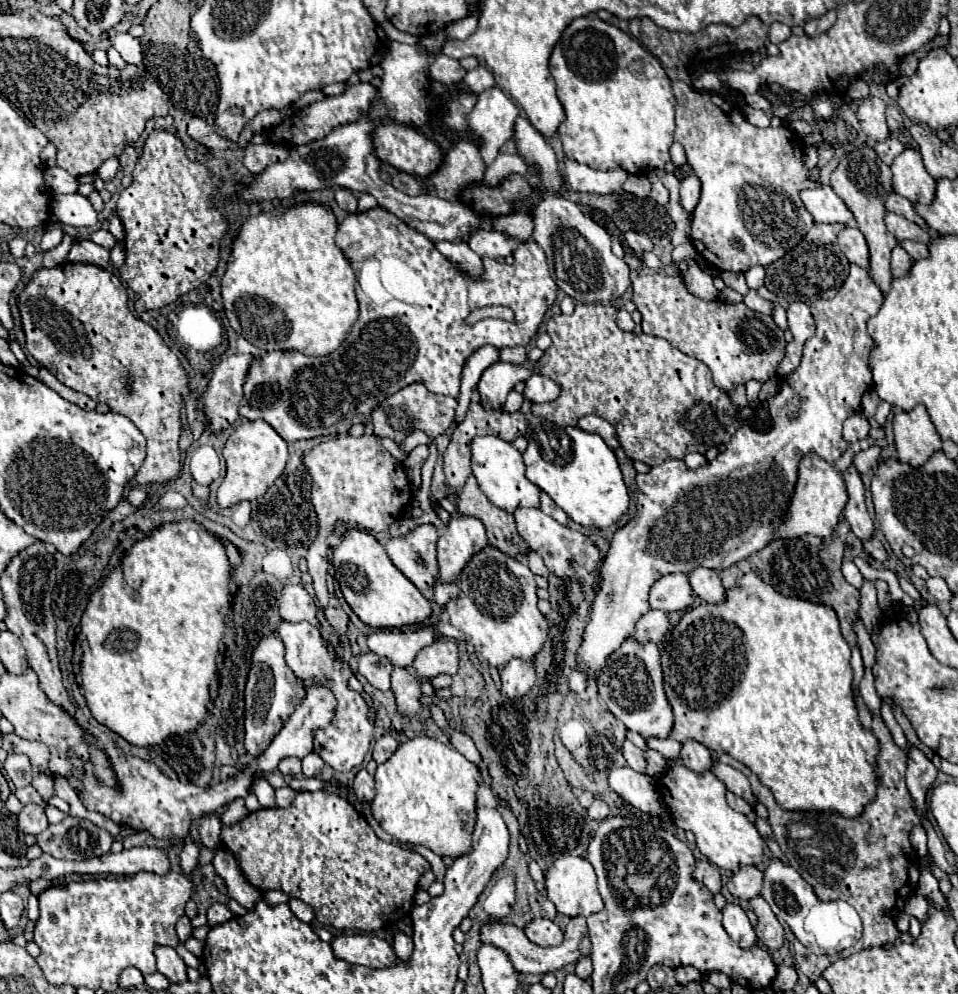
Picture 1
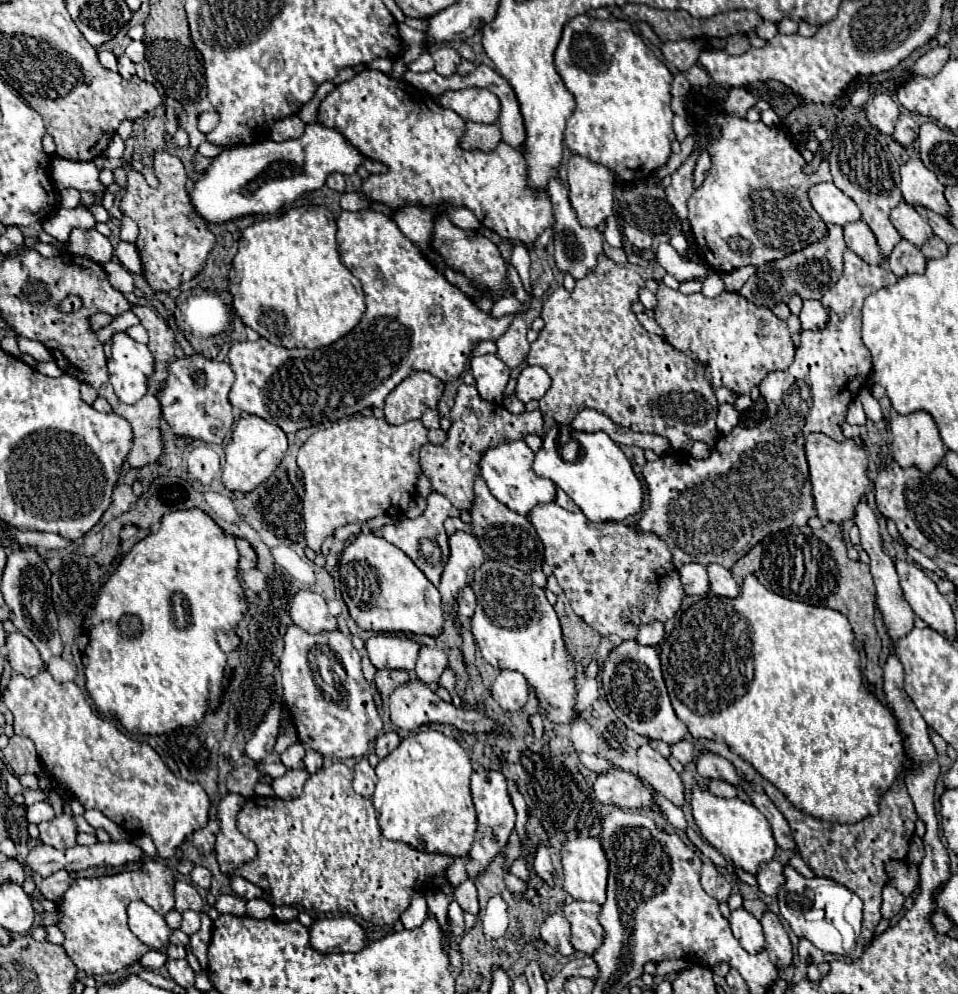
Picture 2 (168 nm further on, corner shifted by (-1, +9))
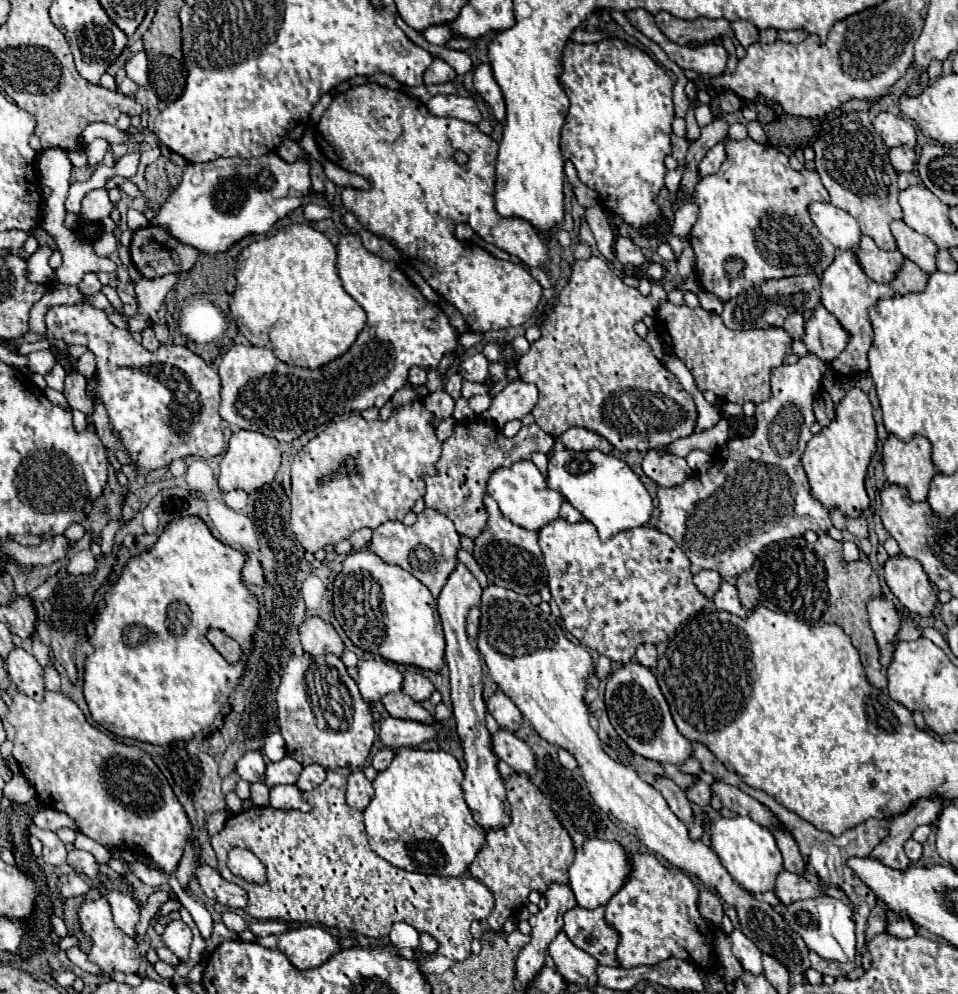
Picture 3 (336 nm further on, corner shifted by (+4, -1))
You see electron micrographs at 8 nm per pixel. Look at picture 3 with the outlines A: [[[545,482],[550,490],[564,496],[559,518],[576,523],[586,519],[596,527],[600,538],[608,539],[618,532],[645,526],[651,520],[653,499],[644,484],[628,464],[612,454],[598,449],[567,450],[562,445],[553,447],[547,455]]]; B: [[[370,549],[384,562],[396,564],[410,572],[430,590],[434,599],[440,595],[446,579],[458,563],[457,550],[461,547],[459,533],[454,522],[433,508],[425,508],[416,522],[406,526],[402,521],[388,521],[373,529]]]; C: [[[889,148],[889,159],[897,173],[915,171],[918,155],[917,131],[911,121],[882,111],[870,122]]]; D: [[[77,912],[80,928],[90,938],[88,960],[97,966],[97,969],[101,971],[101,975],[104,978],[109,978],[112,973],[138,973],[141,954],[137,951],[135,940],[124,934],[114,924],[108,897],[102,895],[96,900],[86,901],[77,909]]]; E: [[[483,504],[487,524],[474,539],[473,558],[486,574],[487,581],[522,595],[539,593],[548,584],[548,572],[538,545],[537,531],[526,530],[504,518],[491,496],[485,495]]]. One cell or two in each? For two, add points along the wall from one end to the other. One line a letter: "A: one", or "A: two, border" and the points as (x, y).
A: two, border (565, 501), (575, 509), (584, 519)
B: one
C: two, border (889, 149), (895, 145), (907, 144), (917, 150)
D: one
E: one

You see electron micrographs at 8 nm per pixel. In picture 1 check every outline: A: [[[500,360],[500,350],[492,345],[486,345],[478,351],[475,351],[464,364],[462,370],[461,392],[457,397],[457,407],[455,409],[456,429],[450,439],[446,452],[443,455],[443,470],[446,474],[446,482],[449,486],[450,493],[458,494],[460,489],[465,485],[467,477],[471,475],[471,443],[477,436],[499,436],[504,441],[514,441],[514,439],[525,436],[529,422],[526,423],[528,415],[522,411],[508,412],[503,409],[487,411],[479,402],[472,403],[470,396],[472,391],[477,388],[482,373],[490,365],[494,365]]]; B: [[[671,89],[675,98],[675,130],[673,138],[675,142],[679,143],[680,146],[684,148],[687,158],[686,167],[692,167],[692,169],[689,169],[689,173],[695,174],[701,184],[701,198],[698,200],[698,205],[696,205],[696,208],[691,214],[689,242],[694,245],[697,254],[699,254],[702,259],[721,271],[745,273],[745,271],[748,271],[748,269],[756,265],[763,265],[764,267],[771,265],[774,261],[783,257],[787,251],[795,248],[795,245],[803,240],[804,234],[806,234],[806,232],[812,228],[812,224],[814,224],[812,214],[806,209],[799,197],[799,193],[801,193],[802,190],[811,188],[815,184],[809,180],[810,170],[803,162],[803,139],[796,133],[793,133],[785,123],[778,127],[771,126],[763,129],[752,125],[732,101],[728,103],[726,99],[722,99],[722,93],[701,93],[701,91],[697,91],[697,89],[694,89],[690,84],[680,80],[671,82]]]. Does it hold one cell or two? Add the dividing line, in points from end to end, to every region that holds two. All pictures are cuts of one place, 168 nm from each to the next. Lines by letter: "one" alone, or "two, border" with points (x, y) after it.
A: two, border (470, 401), (463, 418), (457, 424)
B: one

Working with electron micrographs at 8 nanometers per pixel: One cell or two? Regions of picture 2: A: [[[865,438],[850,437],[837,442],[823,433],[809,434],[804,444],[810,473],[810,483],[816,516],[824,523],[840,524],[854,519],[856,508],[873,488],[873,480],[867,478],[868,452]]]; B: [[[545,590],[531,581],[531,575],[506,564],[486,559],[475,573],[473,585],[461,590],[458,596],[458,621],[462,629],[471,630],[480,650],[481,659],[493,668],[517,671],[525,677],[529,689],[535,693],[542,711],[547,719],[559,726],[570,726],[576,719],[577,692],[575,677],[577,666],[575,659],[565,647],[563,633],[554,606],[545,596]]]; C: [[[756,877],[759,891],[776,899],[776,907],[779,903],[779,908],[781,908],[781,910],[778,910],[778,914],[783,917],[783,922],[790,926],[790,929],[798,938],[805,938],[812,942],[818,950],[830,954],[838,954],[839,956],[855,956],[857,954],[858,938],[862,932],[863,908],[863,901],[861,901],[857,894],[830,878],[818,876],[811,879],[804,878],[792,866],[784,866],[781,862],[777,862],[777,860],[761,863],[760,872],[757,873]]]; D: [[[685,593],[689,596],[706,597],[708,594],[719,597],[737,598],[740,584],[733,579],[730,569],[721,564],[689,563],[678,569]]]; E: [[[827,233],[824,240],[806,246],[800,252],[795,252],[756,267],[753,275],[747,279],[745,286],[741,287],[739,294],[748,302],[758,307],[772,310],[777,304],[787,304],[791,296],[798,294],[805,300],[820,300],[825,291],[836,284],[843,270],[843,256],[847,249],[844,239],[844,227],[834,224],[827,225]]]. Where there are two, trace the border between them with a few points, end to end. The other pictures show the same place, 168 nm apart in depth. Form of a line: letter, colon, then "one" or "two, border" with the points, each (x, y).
A: one
B: two, border (471, 587), (475, 594), (476, 606), (469, 621), (470, 629)
C: two, border (784, 866), (781, 872), (784, 876), (784, 881), (775, 897)
D: two, border (707, 566), (706, 573), (708, 575), (710, 593)
E: one

